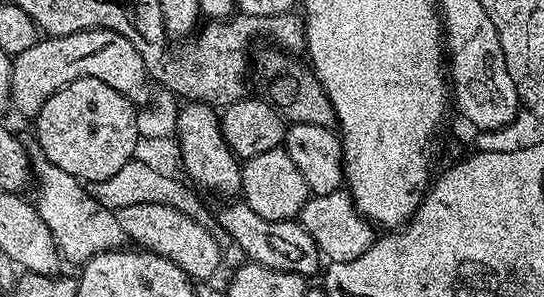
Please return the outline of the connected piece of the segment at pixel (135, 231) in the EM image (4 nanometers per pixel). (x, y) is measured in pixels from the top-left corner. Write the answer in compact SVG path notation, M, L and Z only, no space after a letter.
M145 203L116 210L125 237L138 248L173 261L195 281L209 281L221 265L221 249L200 220L193 219L165 204Z

